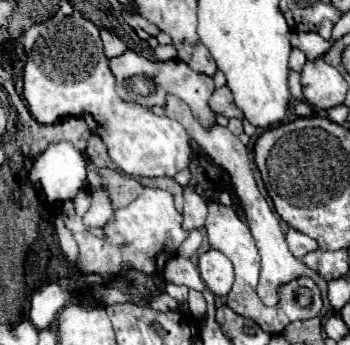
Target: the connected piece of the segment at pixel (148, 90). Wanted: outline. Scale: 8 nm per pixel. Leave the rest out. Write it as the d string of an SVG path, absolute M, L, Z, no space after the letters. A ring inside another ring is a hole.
M126 50L124 54L110 58L110 70L116 78L116 92L122 100L152 108L156 104L164 106L166 94L174 94L174 96L182 98L192 108L192 114L196 120L202 120L202 124L214 124L214 112L208 106L208 100L214 92L214 82L210 76L190 70L184 62L180 62L180 60L150 62L144 56L136 54L132 50Z

